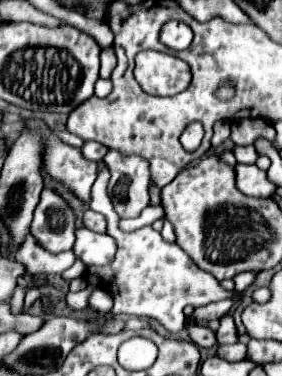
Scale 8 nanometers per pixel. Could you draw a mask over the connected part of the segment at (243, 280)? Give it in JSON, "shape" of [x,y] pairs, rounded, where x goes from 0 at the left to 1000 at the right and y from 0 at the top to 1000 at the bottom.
{"shape":[[[876,718],[876,723],[840,729],[840,734],[833,734],[833,766],[840,766],[848,777],[862,777],[876,761],[890,761],[890,755],[897,755],[904,734],[911,734],[911,723],[904,723],[904,718]]]}

